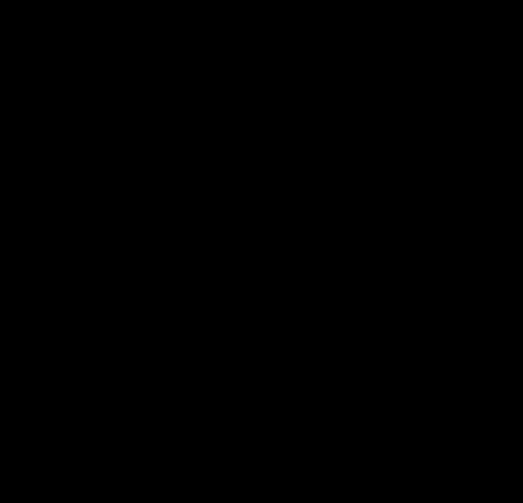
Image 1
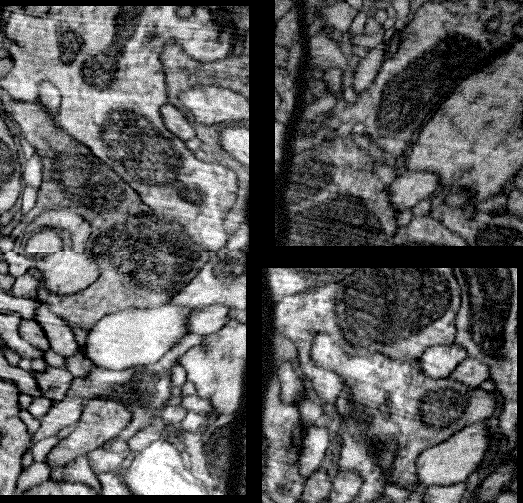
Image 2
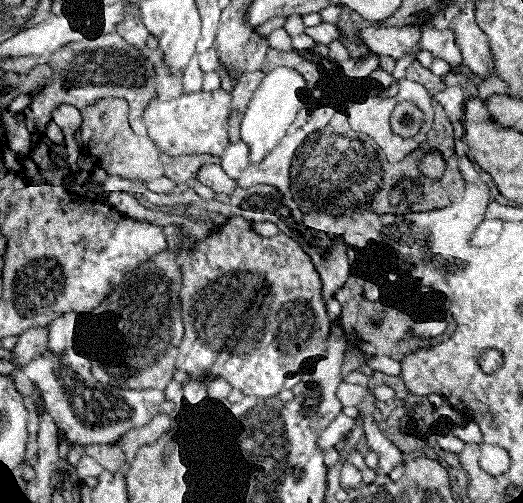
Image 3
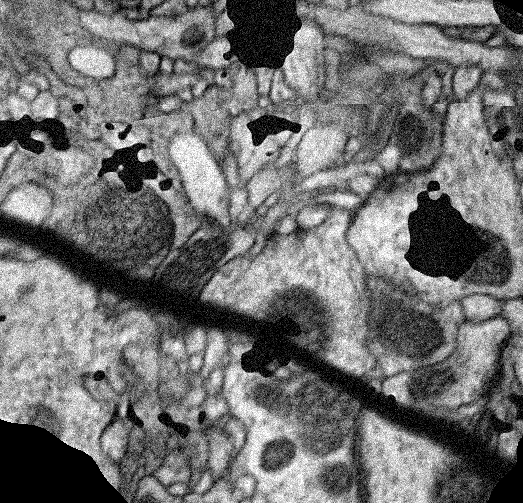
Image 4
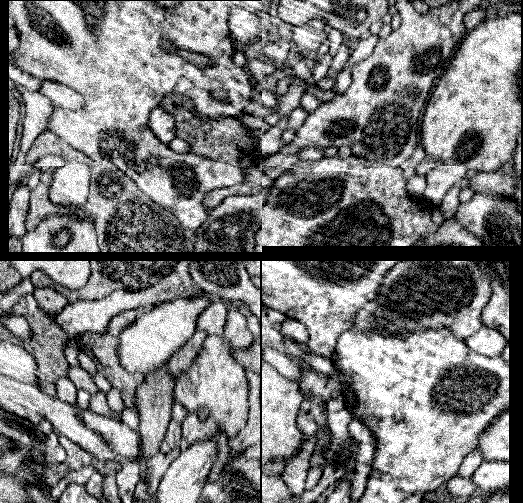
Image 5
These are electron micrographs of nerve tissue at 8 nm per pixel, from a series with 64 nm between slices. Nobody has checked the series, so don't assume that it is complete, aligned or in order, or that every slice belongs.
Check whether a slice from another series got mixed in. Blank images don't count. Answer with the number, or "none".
none

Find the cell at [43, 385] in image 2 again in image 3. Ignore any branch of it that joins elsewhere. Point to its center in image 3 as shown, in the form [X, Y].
[294, 25]

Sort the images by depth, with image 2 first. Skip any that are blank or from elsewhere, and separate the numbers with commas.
2, 3, 5, 4

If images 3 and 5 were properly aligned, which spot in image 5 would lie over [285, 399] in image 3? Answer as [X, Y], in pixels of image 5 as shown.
[346, 148]

